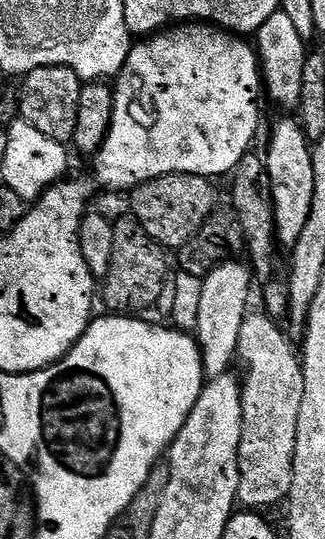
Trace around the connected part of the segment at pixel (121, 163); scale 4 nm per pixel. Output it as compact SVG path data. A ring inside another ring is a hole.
M180 23L171 31L152 35L141 41L144 41L141 45L140 42L133 44L120 76L114 81L114 113L110 119L110 131L106 135L100 152L94 157L97 183L109 185L112 189L131 191L138 185L144 185L147 181L153 181L171 173L189 173L209 179L217 179L216 177L222 176L223 173L231 174L238 162L253 148L252 140L260 129L260 109L256 106L256 100L262 97L262 70L255 48L249 42L247 45L244 42L247 40L241 39L237 34L211 23Z

